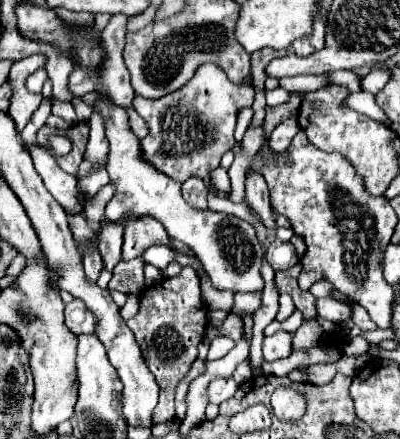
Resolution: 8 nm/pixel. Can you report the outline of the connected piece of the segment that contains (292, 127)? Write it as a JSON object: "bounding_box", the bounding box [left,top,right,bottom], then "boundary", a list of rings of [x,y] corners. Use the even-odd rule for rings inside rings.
{"bounding_box":[269,118,299,156],"boundary":[[[289,118],[289,120],[285,120],[283,124],[279,124],[279,126],[273,130],[273,134],[271,134],[271,138],[269,138],[269,146],[271,146],[277,154],[287,156],[289,144],[291,144],[291,140],[293,140],[293,136],[295,136],[297,132],[299,132],[297,118]]]}

